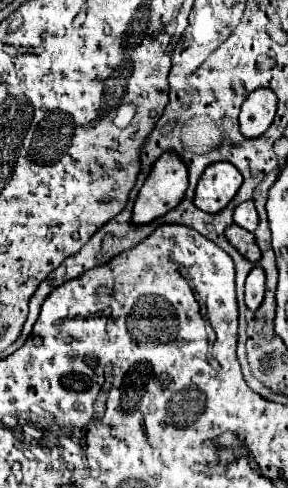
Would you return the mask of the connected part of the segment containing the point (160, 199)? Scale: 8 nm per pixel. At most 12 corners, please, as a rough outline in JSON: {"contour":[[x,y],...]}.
{"contour":[[175,151],[151,167],[133,207],[143,225],[177,207],[189,171]]}

